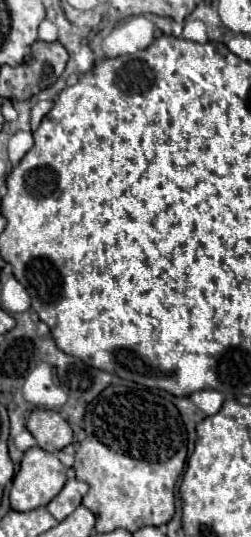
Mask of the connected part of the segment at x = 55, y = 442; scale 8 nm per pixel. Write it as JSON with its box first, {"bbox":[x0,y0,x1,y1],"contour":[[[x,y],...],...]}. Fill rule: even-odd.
{"bbox":[27,409,73,451],"contour":[[[33,409],[27,419],[27,429],[35,437],[37,445],[45,451],[61,451],[73,441],[73,431],[69,423],[57,413],[49,409]]]}

